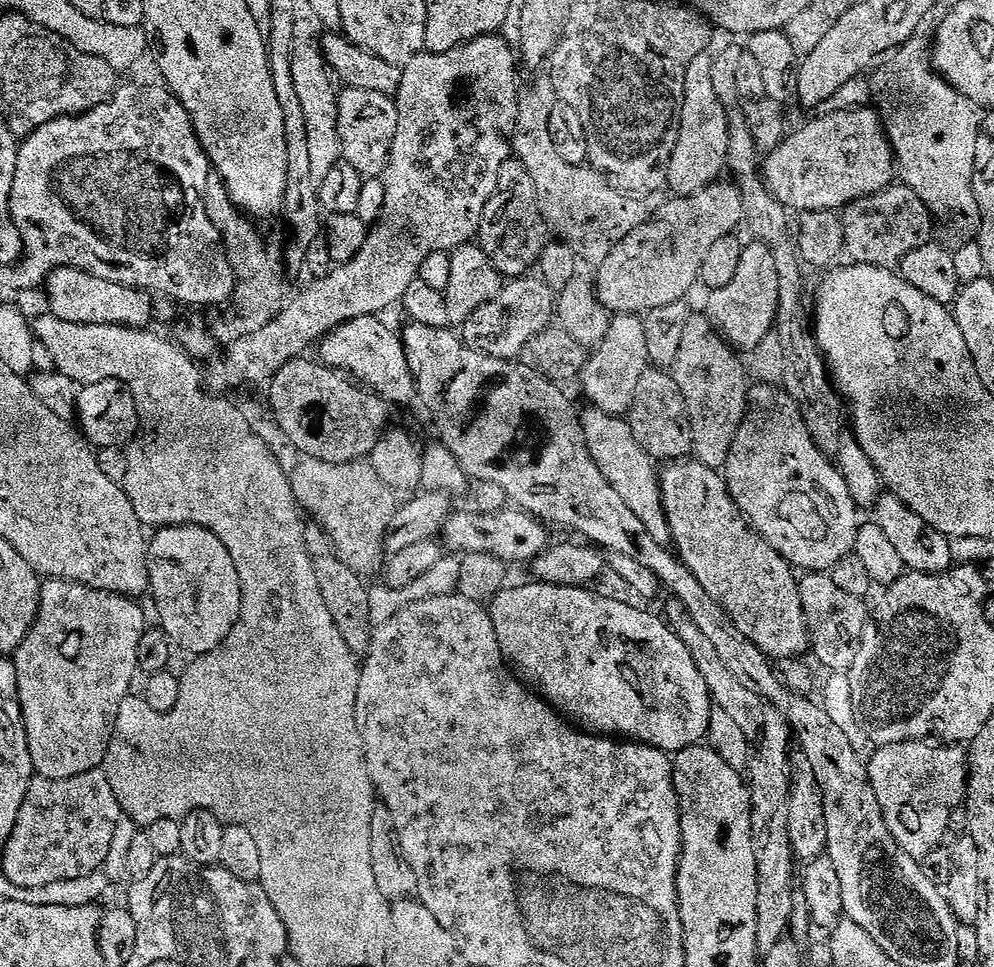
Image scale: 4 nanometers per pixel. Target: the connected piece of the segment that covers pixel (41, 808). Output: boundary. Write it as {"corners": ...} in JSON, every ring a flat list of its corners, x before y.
{"corners":[[100,775,84,776,71,782,33,779,28,801,22,806,16,829,8,839,8,849,2,854,5,878,13,884,13,889,27,890,97,875,116,844,116,831,120,828,120,819,123,821,125,816,110,782,102,780]]}

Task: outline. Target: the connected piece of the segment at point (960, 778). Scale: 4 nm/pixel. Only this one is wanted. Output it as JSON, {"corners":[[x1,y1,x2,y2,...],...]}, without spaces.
{"corners":[[907,740,901,744,886,744,875,749,872,760,867,761,868,776,878,799,882,804,882,814,897,839,898,846,906,850,906,854,923,858,936,848,941,847,944,835,948,832,948,823,952,820,952,811,961,807,962,797,968,783,968,762,963,747,949,746,944,742,926,740]]}

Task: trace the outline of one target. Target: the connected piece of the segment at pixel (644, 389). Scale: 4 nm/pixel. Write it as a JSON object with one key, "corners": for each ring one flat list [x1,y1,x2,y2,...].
{"corners":[[644,373,640,383,640,393,636,396,636,405,630,413,630,423,638,442,653,461,671,462,683,460,693,451,692,422,688,419,688,403,684,401,684,392,673,382,673,373]]}

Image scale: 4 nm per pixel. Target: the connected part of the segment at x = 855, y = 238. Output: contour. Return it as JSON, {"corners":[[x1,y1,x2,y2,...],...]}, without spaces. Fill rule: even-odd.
{"corners":[[896,182,842,210,845,230,844,252,856,266,895,269,911,251,933,239,932,211,913,188]]}

